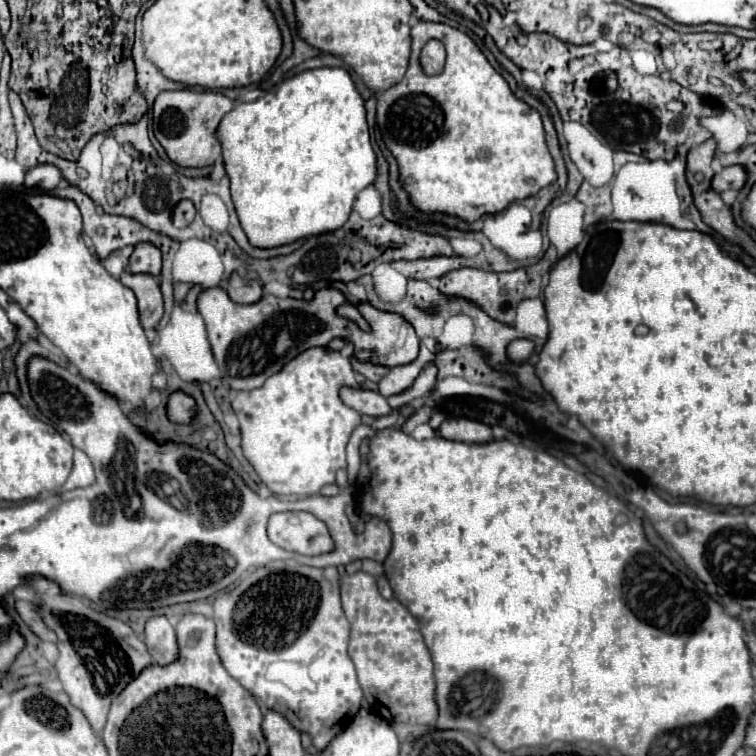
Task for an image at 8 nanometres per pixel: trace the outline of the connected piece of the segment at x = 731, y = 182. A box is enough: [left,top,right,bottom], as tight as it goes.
[711,166,749,192]

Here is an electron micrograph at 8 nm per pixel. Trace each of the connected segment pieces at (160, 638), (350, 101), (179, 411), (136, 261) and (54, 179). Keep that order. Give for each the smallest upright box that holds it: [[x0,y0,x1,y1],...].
[[145,616,177,666],[217,68,377,248],[167,390,197,424],[129,244,161,276],[25,164,61,190]]

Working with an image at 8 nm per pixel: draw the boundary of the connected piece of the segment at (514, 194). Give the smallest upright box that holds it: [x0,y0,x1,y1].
[377,22,557,222]

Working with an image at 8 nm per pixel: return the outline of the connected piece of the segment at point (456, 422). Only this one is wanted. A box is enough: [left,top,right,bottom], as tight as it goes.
[439,418,493,442]

